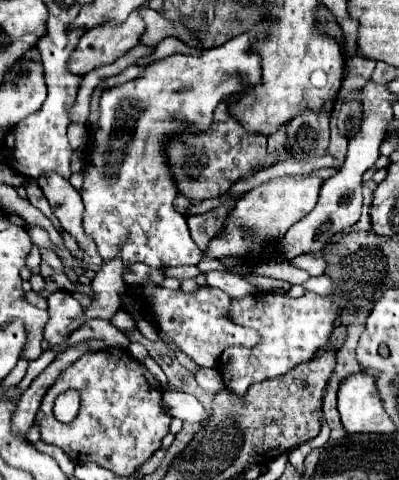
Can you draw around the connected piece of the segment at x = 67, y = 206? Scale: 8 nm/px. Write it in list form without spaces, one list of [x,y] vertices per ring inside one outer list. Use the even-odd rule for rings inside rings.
[[[48,174],[48,178],[40,178],[40,188],[44,190],[44,196],[50,202],[54,216],[62,222],[62,228],[72,238],[76,238],[80,250],[84,252],[82,260],[100,266],[104,260],[96,250],[96,242],[82,228],[84,204],[80,192],[74,190],[70,182],[64,182],[64,178],[58,178],[58,174]]]

